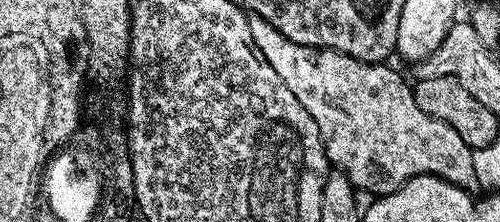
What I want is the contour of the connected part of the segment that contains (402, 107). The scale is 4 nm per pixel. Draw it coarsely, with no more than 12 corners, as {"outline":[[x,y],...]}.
{"outline":[[251,41],[313,116],[328,163],[382,196],[476,189],[472,147],[390,65]]}

